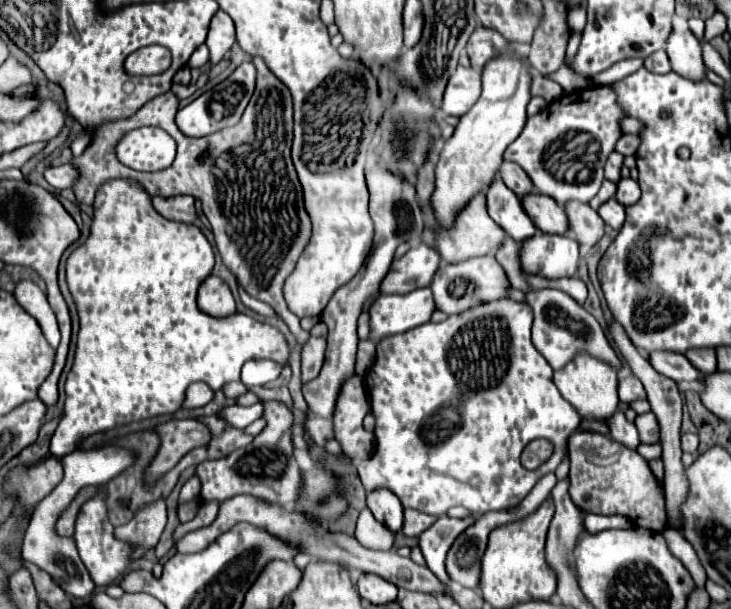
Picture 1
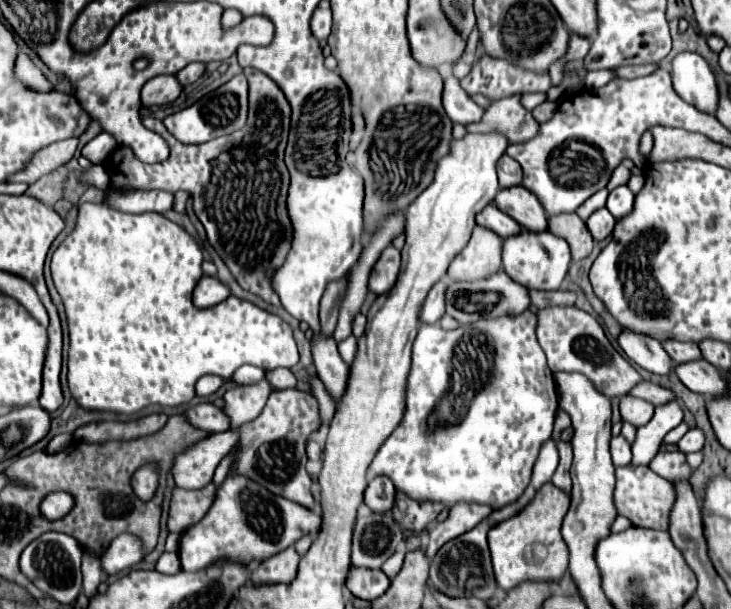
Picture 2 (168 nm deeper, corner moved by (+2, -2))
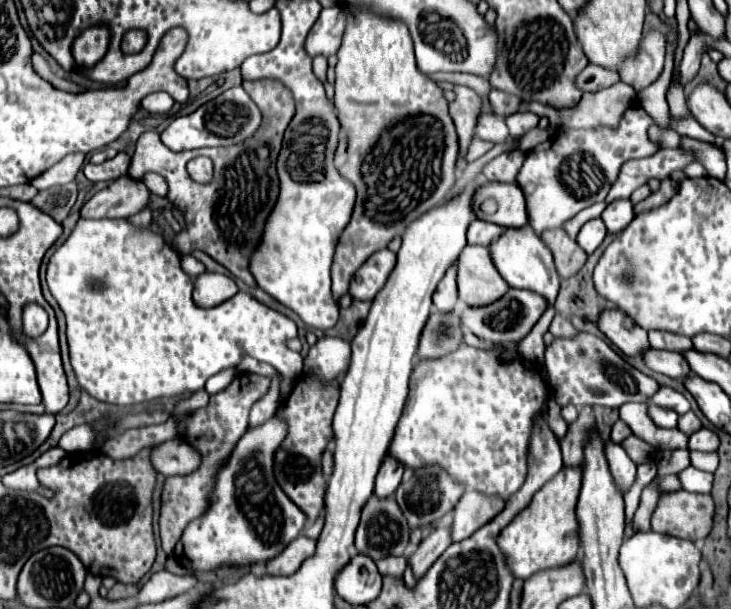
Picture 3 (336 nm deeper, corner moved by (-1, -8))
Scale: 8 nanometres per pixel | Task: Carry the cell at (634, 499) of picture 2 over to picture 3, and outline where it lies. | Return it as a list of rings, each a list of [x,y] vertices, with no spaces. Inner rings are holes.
[[[677,491],[661,495],[651,517],[651,529],[679,539],[701,541],[711,533],[715,503],[711,495]]]

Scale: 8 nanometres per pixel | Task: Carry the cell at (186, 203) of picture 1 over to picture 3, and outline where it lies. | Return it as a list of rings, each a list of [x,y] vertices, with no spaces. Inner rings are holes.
[[[129,175],[115,179],[109,187],[95,193],[83,207],[83,219],[103,219],[103,217],[131,217],[147,207],[149,191],[141,181],[129,179]]]

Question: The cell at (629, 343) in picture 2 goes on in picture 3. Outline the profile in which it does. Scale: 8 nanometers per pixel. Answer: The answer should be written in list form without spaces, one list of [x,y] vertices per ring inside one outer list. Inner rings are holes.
[[[605,309],[605,311],[601,311],[599,319],[597,319],[597,327],[625,355],[639,357],[649,347],[647,331],[643,327],[639,327],[621,309]]]

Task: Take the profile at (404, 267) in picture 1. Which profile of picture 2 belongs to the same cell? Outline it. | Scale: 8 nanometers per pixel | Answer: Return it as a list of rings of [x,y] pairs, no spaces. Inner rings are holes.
[[[390,245],[390,249],[382,253],[378,265],[374,267],[374,277],[370,277],[370,291],[376,295],[386,295],[398,281],[400,263],[402,263],[400,251]]]

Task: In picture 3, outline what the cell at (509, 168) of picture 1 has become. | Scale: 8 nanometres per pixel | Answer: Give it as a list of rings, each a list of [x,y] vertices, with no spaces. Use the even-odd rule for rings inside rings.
[[[515,149],[511,153],[503,153],[483,167],[483,175],[489,181],[515,183],[515,177],[523,165],[523,159],[525,159],[525,153],[521,149]]]

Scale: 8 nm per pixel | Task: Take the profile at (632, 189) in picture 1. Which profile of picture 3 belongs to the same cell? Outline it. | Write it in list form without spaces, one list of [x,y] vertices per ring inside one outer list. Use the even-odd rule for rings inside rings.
[[[623,199],[609,203],[605,207],[605,211],[601,213],[601,219],[603,219],[603,223],[605,223],[609,233],[623,231],[633,217],[635,217],[633,215],[633,203],[631,201],[623,201]]]

